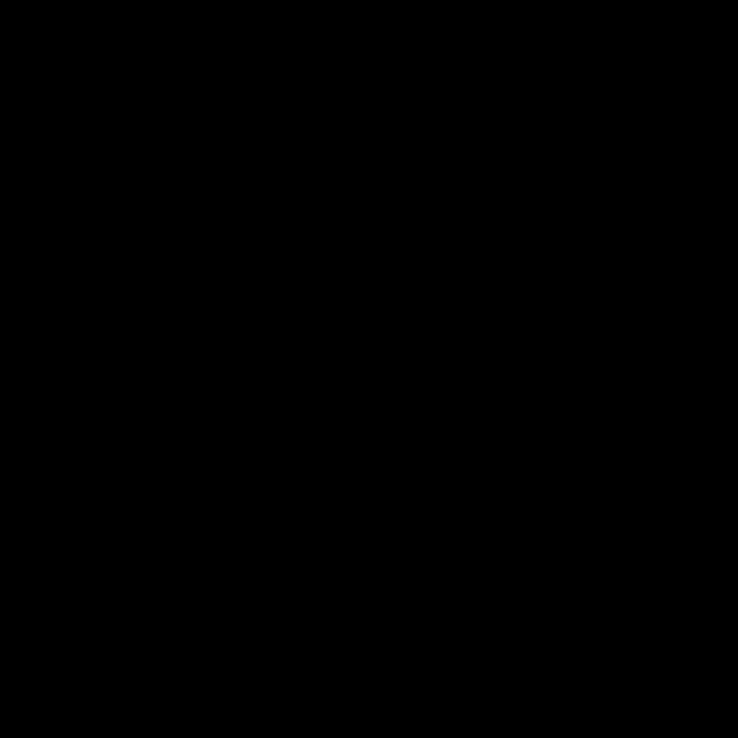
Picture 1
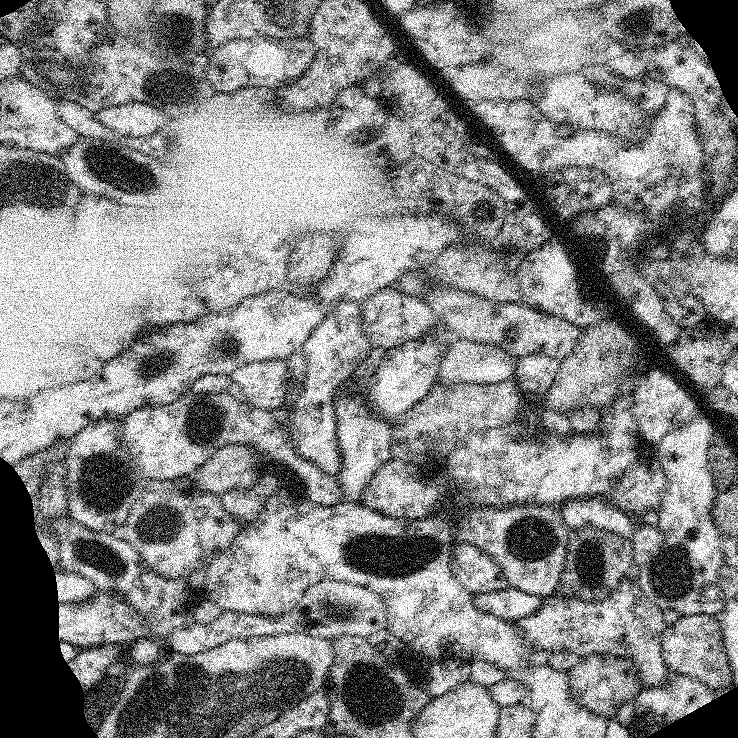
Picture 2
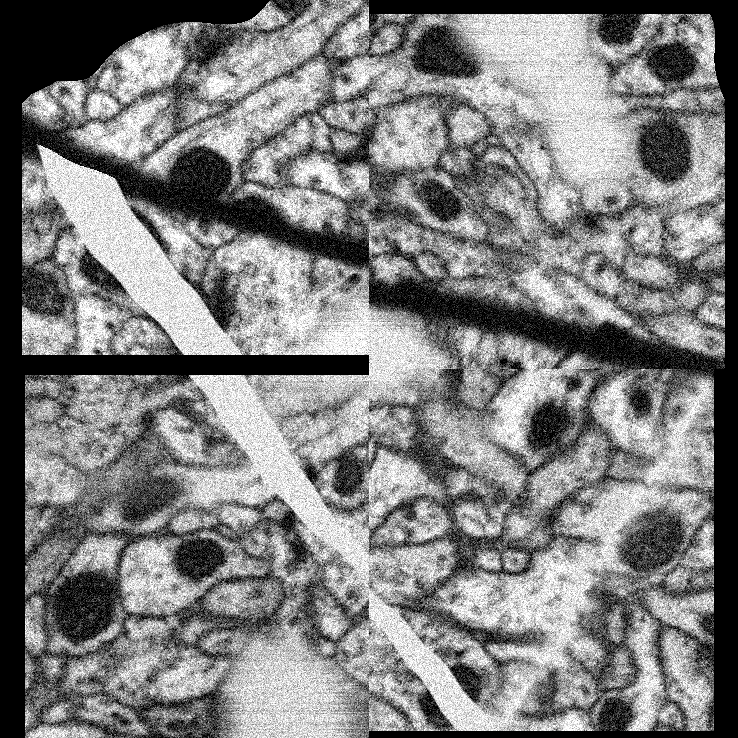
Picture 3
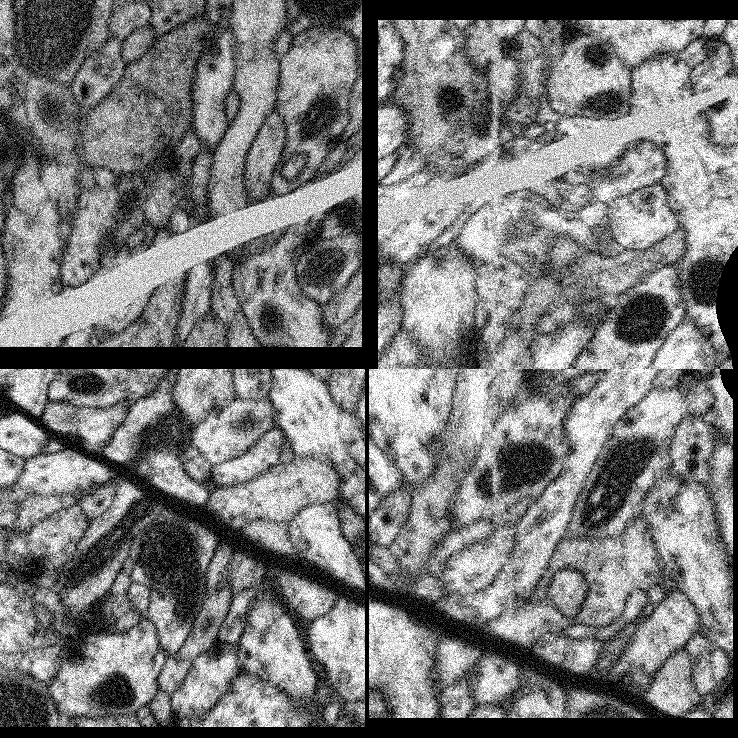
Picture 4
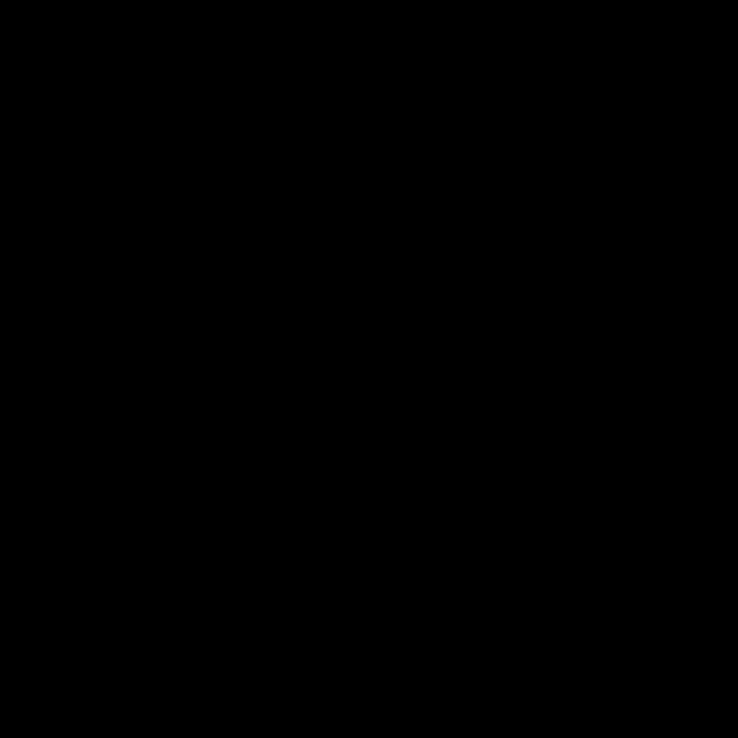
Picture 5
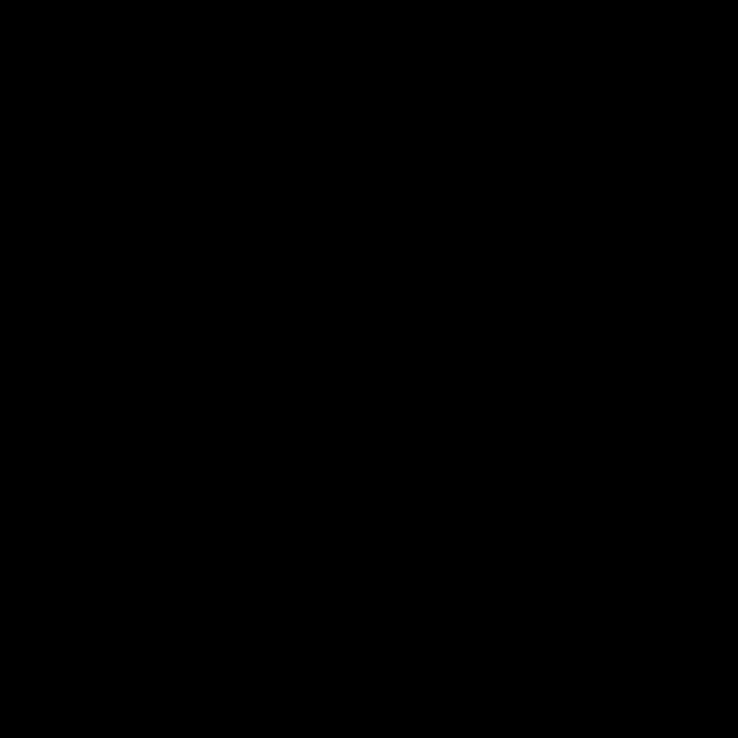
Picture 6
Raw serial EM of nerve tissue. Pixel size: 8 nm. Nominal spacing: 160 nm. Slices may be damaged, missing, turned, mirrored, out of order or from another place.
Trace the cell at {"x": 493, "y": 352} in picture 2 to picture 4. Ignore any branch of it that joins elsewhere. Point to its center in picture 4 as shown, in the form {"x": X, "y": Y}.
{"x": 252, "y": 374}

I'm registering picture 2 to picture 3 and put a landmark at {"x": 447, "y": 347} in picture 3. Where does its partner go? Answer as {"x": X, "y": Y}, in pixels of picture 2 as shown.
{"x": 464, "y": 195}

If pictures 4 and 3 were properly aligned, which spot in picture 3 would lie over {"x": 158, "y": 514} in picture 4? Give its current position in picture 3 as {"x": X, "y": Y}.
{"x": 624, "y": 557}

